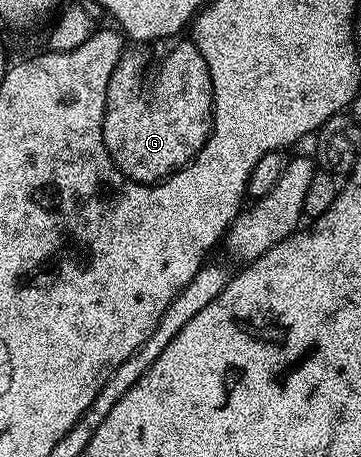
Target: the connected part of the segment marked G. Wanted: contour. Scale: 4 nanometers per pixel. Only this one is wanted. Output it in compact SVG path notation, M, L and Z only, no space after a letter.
M179 43L159 63L156 71L147 71L147 63L139 55L124 53L115 62L109 77L109 89L105 93L105 117L103 118L103 140L109 157L119 172L134 183L158 183L180 171L194 159L195 154L211 136L211 120L215 109L215 94L211 88L209 69L205 57L194 43Z

